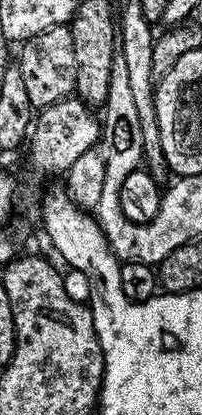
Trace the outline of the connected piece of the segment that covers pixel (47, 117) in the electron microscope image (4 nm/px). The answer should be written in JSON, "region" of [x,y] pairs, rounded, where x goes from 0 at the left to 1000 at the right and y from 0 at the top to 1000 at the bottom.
{"region":[[[347,231],[307,246],[277,246],[218,258],[178,277],[153,306],[153,320],[134,333],[144,352],[144,390],[183,419],[282,419],[337,414],[351,395],[411,376],[411,366],[465,359],[485,349],[480,330],[510,316],[505,296],[490,292],[455,263],[426,255],[396,236]]]}

